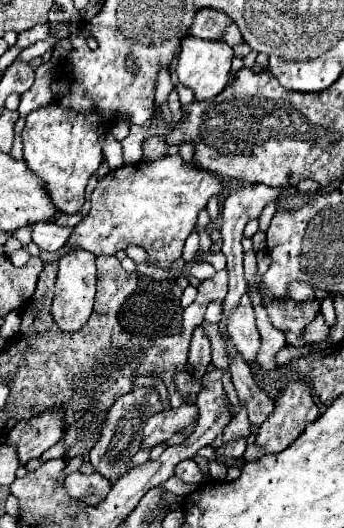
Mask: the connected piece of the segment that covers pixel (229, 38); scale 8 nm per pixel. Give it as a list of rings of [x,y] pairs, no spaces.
[[[231,23],[227,27],[227,31],[225,31],[225,43],[229,47],[235,47],[235,45],[241,45],[243,43],[243,37],[241,37],[241,33],[239,33],[239,29],[237,29],[235,23]]]

